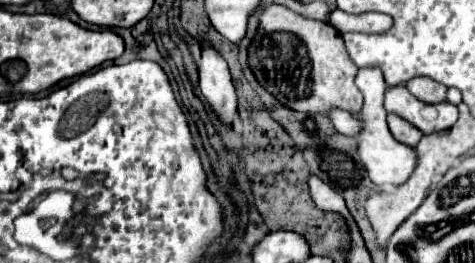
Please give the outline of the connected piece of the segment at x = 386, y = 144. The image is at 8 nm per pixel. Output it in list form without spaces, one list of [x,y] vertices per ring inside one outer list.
[[[364,67],[358,71],[356,75],[356,87],[362,91],[364,95],[364,109],[360,113],[360,133],[358,133],[358,155],[360,161],[370,177],[370,181],[378,187],[382,185],[402,185],[414,171],[416,167],[416,151],[408,145],[400,145],[398,141],[394,141],[388,123],[386,123],[386,111],[382,107],[384,101],[384,91],[386,91],[386,81],[380,69],[376,67]]]

